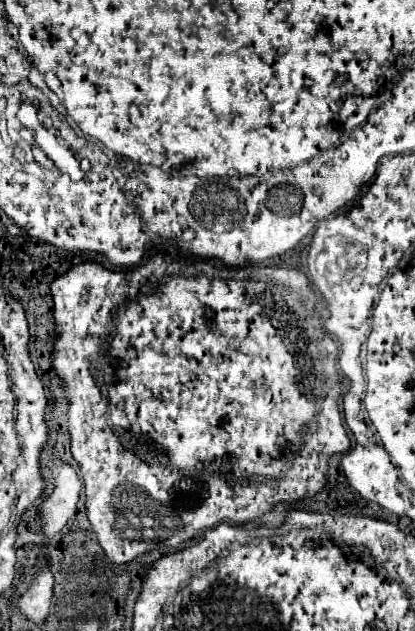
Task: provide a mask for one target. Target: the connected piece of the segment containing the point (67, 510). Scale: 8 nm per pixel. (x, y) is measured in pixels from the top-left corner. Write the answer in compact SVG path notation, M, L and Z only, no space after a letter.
M56 457L54 465L56 489L42 503L42 523L46 537L56 535L66 525L66 521L76 513L76 503L82 489L76 471L68 463L62 463L62 459Z

